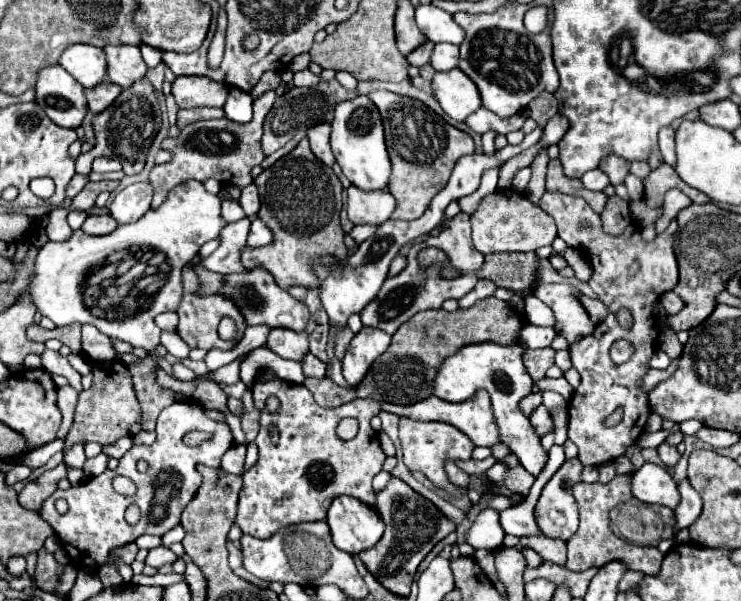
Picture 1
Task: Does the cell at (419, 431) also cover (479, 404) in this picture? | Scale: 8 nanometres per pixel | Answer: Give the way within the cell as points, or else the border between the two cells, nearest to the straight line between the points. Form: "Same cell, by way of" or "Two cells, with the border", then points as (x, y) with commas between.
Two cells, with the border (400, 417), (406, 416), (413, 420), (439, 421), (452, 424), (461, 432), (467, 434), (476, 447)

